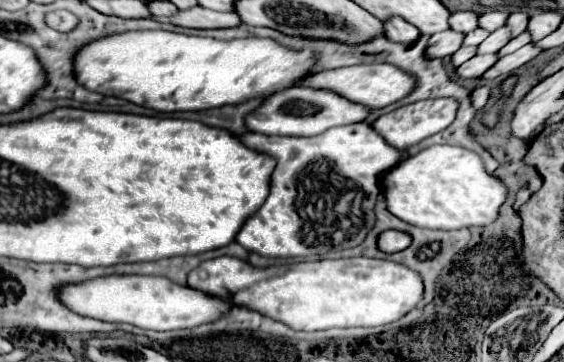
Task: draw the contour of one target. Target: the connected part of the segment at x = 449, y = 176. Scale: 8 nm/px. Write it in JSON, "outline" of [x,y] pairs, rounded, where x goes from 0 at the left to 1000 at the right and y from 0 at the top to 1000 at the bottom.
{"outline":[[[764,403],[746,414],[736,431],[722,431],[707,459],[686,475],[679,492],[679,541],[686,547],[686,575],[704,602],[715,602],[725,619],[764,630],[764,635],[814,635],[835,624],[867,624],[885,602],[885,580],[899,552],[899,514],[874,481],[863,481],[853,431],[839,414],[817,403]]]}

